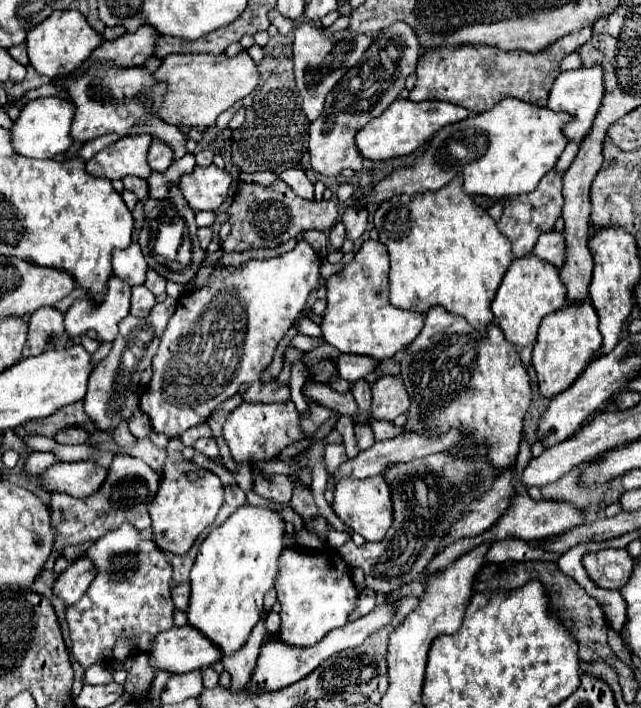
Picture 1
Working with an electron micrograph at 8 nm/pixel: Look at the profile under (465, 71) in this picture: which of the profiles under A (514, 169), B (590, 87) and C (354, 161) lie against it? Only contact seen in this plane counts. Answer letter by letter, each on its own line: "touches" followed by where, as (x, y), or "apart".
A: touches (510, 97)
B: touches (551, 87)
C: touches (417, 62)

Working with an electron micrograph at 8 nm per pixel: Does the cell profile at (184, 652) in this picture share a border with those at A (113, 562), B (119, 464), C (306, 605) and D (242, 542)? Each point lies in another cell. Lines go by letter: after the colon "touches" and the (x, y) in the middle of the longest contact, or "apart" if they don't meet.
A: touches (157, 635)
B: apart
C: apart
D: touches (207, 637)

